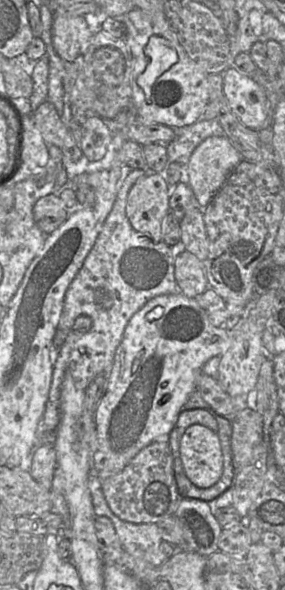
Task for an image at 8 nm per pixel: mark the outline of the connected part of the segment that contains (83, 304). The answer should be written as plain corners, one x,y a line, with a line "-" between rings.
129,169
126,173
126,176
124,178
124,181
120,187
120,189
117,192
116,199
114,201
114,204
111,208
111,211
109,212
103,227
92,247
90,252
88,253
86,259
84,260
84,263
71,282
69,288
66,291
65,299
64,299
64,307
63,311
59,320
58,328
59,330
69,331
69,334
64,342
64,344
59,349
59,352
56,355
54,368
53,368
53,374
52,374
52,383
50,386
49,391
49,397
48,401
46,403
45,411
42,420
40,421
38,428
37,428
37,445
38,444
50,444
48,443
48,434
47,433
56,433
56,430
58,428
58,425
60,423
60,396
61,396
61,385
63,383
64,374
66,369
71,371
72,376
75,380
75,386
87,386
89,385
97,376
99,375
109,375
110,371
113,367
114,357
116,350
123,338
123,334
125,331
125,328
131,319
131,317
140,309
142,308
150,299
159,296
159,295
167,295
167,294
175,294
180,292
180,288
178,287
178,284
175,279
174,275
174,249
171,245
163,242
163,241
154,241
150,236
145,235
143,233
139,233
136,231
127,215
126,215
126,202
128,193
131,189
131,187
134,185
136,180
144,175
147,175
149,173
157,173
155,171
147,169

